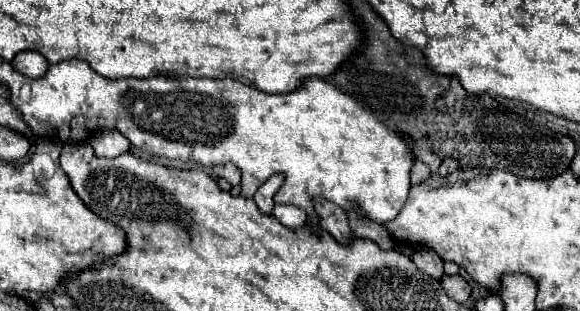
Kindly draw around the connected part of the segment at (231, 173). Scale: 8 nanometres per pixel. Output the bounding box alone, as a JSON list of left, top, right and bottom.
[213,164,241,186]

